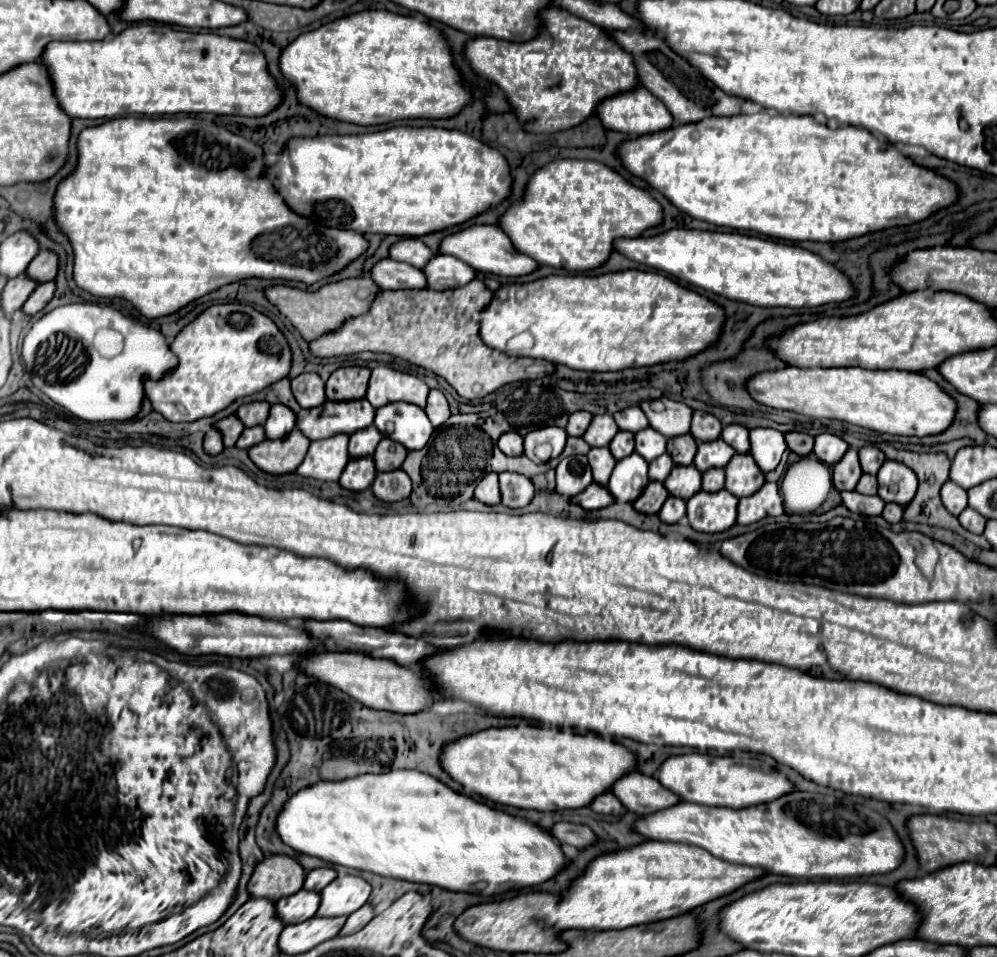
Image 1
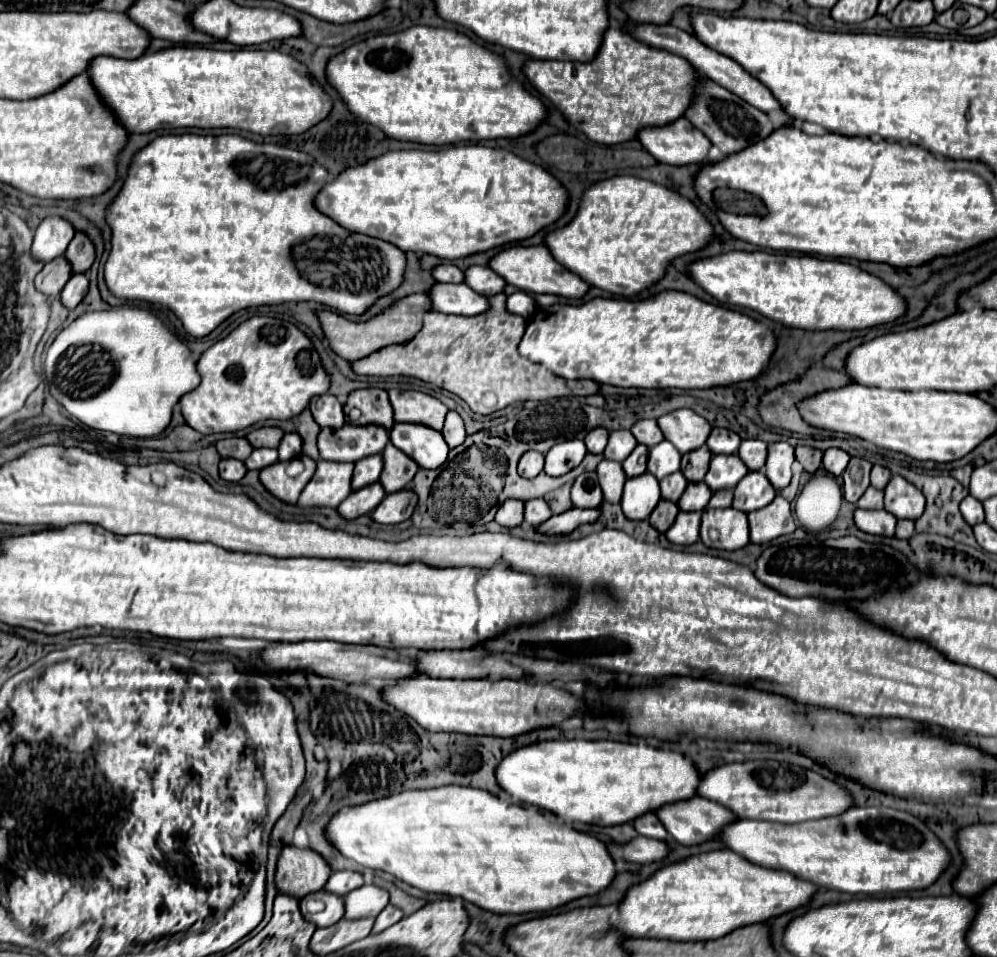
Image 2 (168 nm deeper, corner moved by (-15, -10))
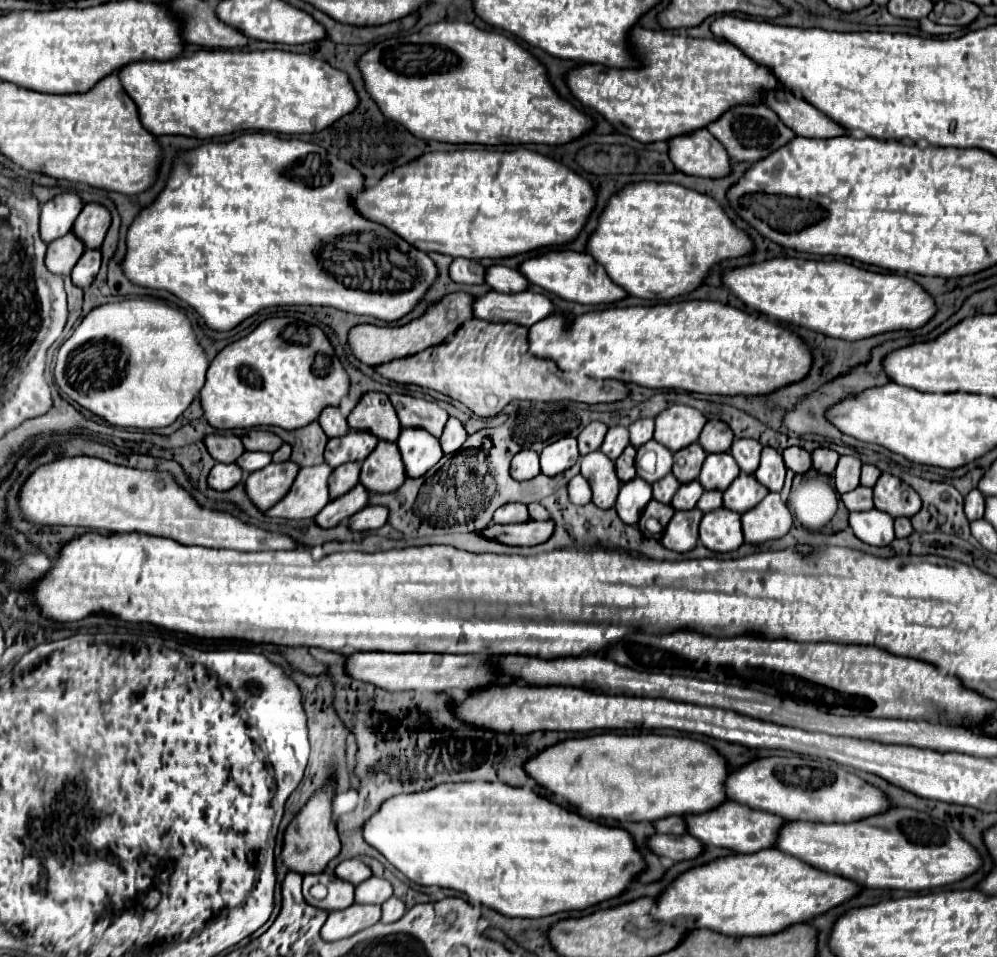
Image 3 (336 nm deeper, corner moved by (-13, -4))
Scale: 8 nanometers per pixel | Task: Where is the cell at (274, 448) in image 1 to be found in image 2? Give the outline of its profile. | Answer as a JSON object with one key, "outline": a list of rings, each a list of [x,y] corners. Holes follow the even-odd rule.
{"outline":[[[303,457],[303,465],[305,465],[305,471],[299,475],[299,477],[287,477],[285,473],[285,463],[273,463],[271,467],[265,467],[261,469],[259,473],[259,479],[263,483],[263,487],[275,495],[277,499],[281,499],[283,503],[297,503],[303,487],[309,483],[309,479],[313,477],[315,473],[315,461],[309,459],[309,457]]]}

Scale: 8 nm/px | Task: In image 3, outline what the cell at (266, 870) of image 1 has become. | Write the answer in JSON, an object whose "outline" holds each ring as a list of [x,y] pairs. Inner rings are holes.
{"outline":[[[333,783],[323,787],[311,801],[299,811],[299,815],[289,823],[283,835],[283,849],[281,861],[289,871],[309,875],[309,873],[323,873],[327,863],[339,855],[339,837],[335,825],[331,821],[331,801],[333,801]]]}

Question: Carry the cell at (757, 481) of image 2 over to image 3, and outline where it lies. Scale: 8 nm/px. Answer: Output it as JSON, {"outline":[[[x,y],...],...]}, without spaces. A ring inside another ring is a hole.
{"outline":[[[739,473],[737,481],[733,481],[733,485],[729,485],[729,489],[723,493],[723,507],[729,507],[737,513],[745,513],[753,509],[759,501],[763,501],[767,493],[769,489],[761,485],[755,475]]]}

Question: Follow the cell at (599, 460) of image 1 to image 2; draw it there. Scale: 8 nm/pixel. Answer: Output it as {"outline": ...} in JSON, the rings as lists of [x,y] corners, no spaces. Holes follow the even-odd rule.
{"outline":[[[603,459],[597,465],[597,479],[599,479],[599,487],[603,491],[603,499],[607,503],[619,503],[621,501],[621,493],[623,493],[623,483],[625,483],[625,471],[621,467],[621,463],[617,461],[609,461]]]}

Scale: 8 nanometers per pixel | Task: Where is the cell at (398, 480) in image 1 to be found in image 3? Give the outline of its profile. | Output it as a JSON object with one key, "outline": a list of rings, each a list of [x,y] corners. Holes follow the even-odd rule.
{"outline":[[[367,505],[365,509],[357,511],[351,519],[349,525],[355,531],[369,531],[369,529],[379,529],[387,523],[389,509],[385,505]]]}

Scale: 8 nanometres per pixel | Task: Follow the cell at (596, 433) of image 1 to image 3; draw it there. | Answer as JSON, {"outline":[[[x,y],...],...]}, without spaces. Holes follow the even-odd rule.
{"outline":[[[611,427],[605,435],[605,441],[601,445],[601,451],[609,457],[609,459],[617,459],[625,447],[629,445],[629,431],[627,427]]]}

